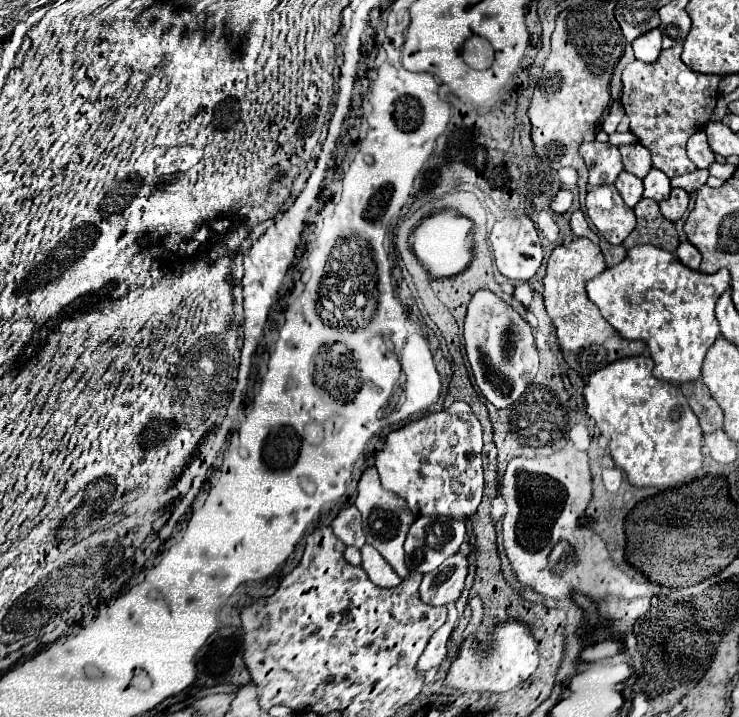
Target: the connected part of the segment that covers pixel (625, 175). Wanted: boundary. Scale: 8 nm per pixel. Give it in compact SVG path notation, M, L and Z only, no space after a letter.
M622 171L622 173L618 175L618 179L616 179L614 185L616 185L616 189L618 189L618 193L622 195L622 199L624 199L626 205L634 207L634 205L642 199L642 191L644 191L642 181L640 181L638 177L634 177L632 173Z

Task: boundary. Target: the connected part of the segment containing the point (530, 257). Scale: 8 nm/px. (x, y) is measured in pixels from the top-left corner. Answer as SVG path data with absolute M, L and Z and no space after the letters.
M530 217L500 219L490 233L490 243L494 249L498 271L512 281L528 281L530 277L534 277L534 273L538 271L542 263L542 245L540 245L540 239L536 235L536 229Z

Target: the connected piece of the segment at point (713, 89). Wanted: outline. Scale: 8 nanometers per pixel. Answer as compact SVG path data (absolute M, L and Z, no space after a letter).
M682 47L664 49L654 63L634 59L622 71L622 105L630 117L630 131L652 153L652 167L664 171L670 179L696 171L686 155L686 141L706 127L718 101L718 75L702 75L688 69L680 59Z

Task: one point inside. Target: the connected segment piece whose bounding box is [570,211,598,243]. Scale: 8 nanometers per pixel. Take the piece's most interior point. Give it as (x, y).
(579, 225)

